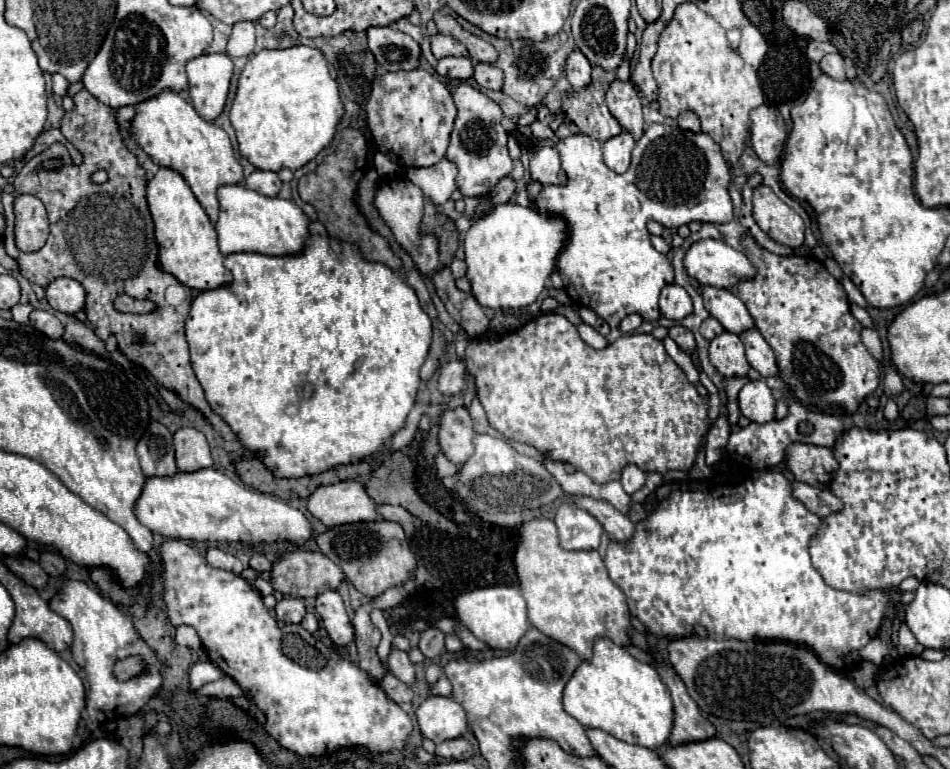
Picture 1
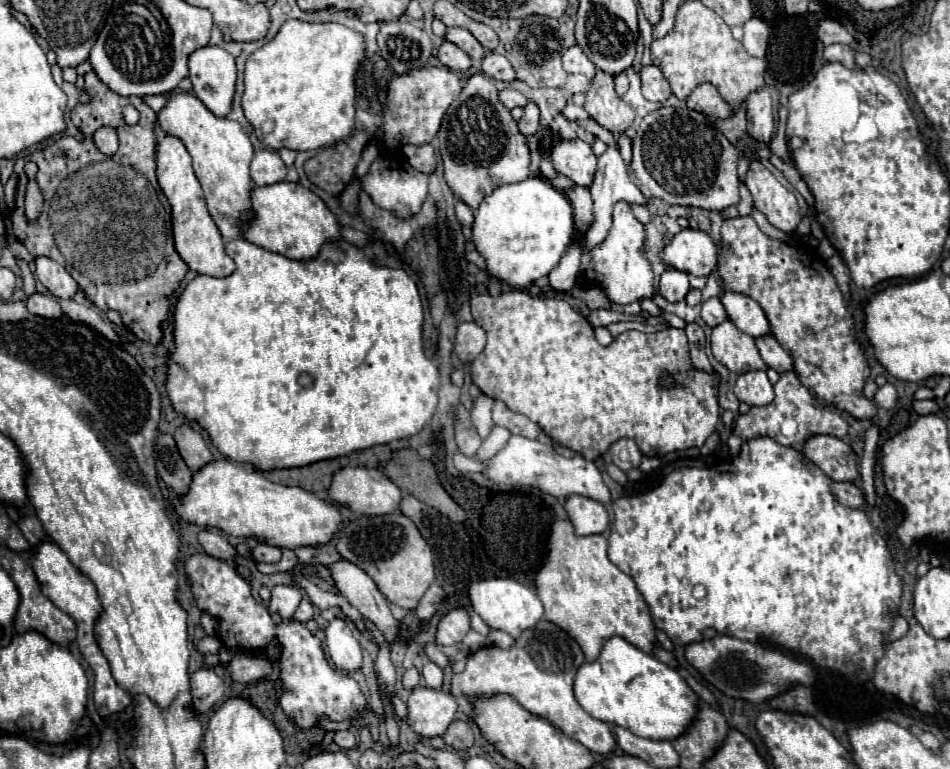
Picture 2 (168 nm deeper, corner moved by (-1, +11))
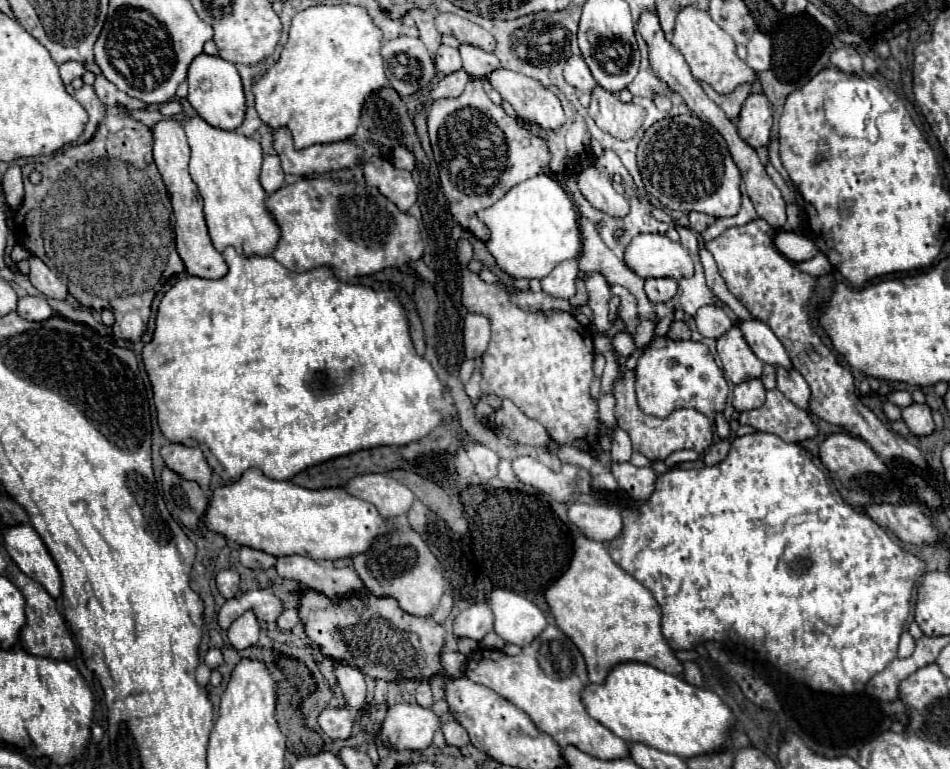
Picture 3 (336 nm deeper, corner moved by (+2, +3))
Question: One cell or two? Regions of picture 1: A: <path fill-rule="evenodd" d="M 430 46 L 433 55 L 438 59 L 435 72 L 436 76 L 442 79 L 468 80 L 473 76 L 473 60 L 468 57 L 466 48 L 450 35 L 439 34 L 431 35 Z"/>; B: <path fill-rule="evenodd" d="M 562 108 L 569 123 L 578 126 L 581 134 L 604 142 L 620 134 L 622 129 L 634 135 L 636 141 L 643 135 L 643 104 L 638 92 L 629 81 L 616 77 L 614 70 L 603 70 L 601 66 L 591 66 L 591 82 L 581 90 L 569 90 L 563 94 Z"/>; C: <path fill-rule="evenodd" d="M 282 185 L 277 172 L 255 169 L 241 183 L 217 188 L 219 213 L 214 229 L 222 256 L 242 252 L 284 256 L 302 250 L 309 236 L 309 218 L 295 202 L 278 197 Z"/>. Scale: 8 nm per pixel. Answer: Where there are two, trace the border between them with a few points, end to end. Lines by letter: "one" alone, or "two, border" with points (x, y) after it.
A: two, border (467, 56), (447, 55), (438, 60)
B: two, border (616, 78), (604, 90), (604, 101), (607, 110), (623, 128)
C: two, border (242, 182), (249, 189), (263, 195), (277, 197)

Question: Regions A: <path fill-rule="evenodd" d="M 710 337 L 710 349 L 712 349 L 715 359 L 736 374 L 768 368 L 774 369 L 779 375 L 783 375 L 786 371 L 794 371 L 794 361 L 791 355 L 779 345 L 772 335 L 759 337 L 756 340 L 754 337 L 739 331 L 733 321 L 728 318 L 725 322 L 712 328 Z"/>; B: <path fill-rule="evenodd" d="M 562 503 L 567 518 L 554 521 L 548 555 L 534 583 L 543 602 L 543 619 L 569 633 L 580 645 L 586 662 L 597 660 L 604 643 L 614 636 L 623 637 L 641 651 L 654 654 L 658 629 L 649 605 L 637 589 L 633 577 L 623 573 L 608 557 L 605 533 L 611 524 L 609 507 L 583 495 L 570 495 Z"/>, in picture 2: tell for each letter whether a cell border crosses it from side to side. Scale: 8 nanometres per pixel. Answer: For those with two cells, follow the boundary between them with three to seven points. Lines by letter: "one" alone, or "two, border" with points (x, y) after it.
A: two, border (756, 340), (755, 344), (758, 353), (767, 368)
B: two, border (567, 517), (573, 530), (578, 535), (604, 534)

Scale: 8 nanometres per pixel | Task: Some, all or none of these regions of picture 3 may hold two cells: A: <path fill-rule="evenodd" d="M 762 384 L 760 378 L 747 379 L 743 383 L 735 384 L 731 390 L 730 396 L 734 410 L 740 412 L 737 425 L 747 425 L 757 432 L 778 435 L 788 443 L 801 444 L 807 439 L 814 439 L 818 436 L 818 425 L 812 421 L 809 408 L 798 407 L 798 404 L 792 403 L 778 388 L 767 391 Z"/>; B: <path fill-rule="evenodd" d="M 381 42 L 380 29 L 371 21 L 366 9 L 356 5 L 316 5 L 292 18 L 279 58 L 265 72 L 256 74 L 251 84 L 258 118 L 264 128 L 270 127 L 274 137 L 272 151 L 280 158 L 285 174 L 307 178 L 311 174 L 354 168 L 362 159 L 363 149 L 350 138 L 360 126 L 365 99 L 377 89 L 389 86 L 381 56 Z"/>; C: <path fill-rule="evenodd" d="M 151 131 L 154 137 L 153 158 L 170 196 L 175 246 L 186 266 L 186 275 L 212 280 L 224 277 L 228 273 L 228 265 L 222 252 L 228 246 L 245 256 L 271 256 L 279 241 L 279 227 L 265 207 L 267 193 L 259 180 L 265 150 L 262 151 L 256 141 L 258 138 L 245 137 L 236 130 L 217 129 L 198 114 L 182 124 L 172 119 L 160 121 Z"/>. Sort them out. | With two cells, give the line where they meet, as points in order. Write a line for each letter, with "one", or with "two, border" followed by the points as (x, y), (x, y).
A: two, border (767, 391), (765, 393), (765, 400), (760, 406), (740, 412)
B: two, border (271, 133), (285, 127), (297, 149), (314, 144), (350, 140)
C: two, border (182, 123), (190, 150), (188, 172), (202, 200), (202, 213), (209, 238), (221, 254)

